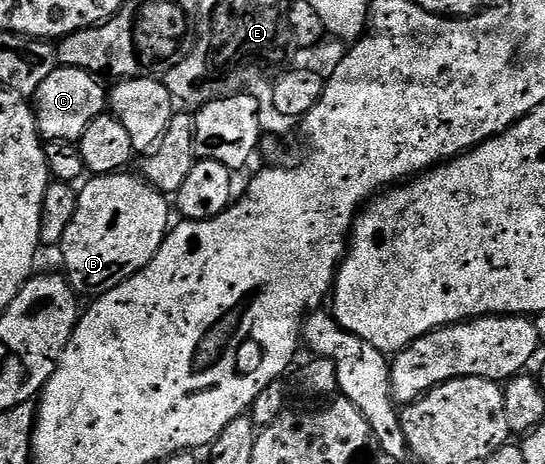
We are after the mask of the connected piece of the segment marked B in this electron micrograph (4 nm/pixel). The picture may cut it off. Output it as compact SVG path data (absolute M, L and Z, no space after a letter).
M131 171L104 173L92 176L90 180L84 189L78 190L77 212L73 215L73 223L69 223L61 242L64 269L62 272L71 288L79 295L107 293L137 271L141 271L157 255L172 224L171 213L173 217L168 198L154 189L142 176L134 177Z

